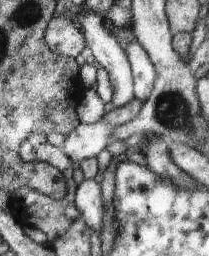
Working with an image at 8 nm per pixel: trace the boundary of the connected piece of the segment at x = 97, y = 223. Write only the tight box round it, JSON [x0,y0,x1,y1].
[77,179,104,232]

